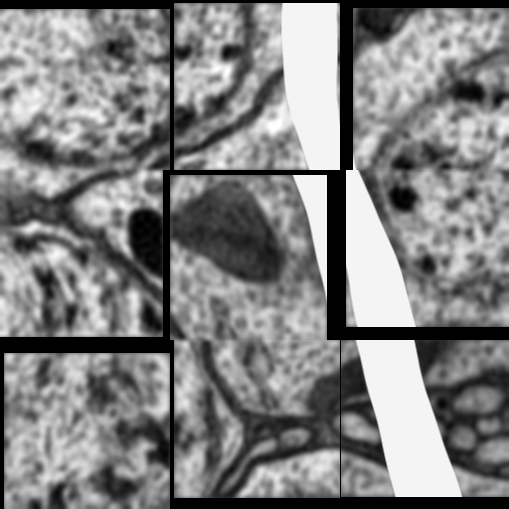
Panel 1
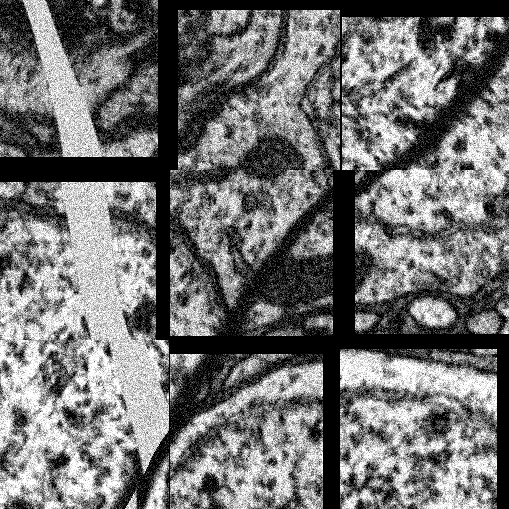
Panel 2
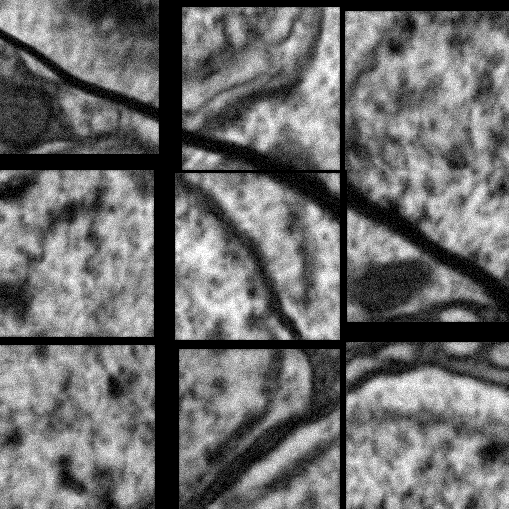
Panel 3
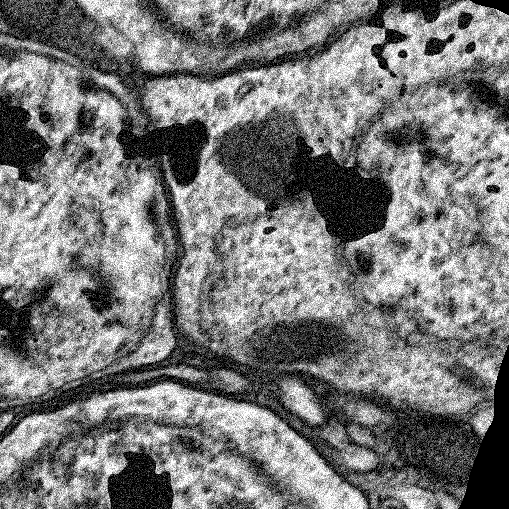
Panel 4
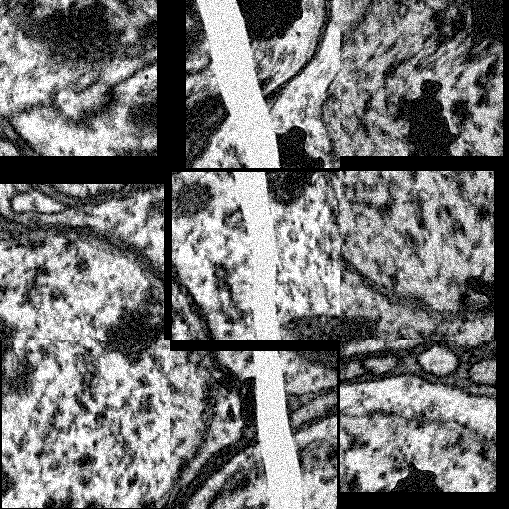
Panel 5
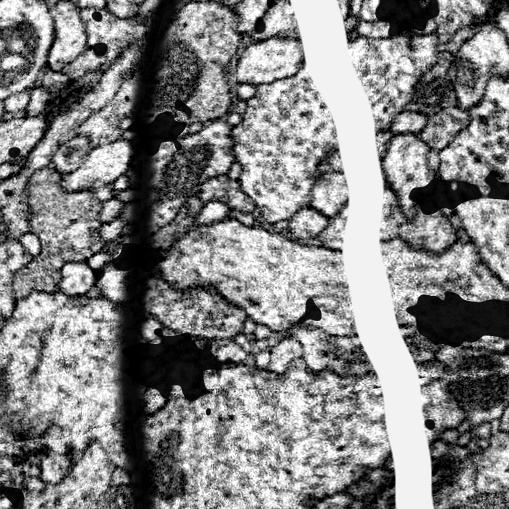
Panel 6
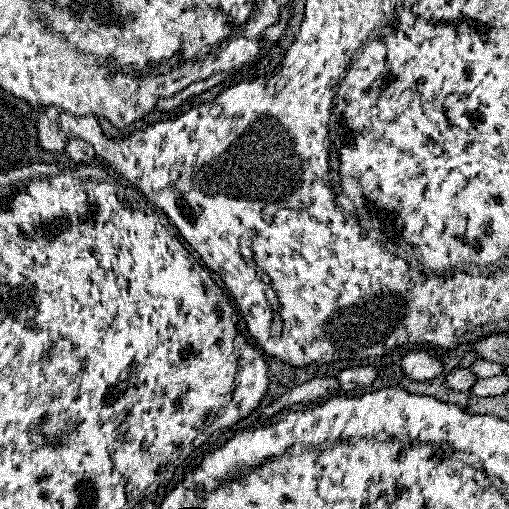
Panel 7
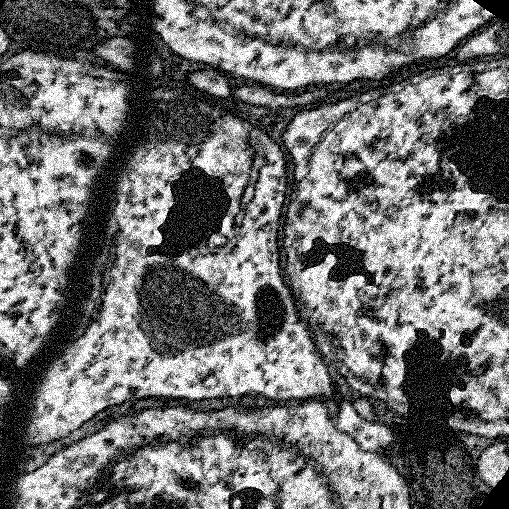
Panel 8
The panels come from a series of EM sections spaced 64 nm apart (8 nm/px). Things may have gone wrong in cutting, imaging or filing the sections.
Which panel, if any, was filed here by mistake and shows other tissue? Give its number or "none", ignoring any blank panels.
6

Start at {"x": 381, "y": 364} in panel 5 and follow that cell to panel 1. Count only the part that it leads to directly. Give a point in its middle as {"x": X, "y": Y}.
{"x": 294, "y": 438}

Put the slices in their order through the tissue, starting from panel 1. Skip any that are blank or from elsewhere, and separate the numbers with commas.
1, 4, 8, 7, 3, 2, 5

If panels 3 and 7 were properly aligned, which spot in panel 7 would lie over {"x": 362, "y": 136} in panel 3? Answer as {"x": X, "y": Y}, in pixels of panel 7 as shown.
{"x": 345, "y": 115}

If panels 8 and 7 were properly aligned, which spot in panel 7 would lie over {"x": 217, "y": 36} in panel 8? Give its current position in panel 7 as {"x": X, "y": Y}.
{"x": 359, "y": 428}

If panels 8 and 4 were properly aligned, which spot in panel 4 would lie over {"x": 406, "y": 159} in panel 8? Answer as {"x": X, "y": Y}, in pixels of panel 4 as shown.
{"x": 61, "y": 318}

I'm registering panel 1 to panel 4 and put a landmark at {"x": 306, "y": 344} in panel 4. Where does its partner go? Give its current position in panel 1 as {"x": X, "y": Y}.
{"x": 350, "y": 383}

